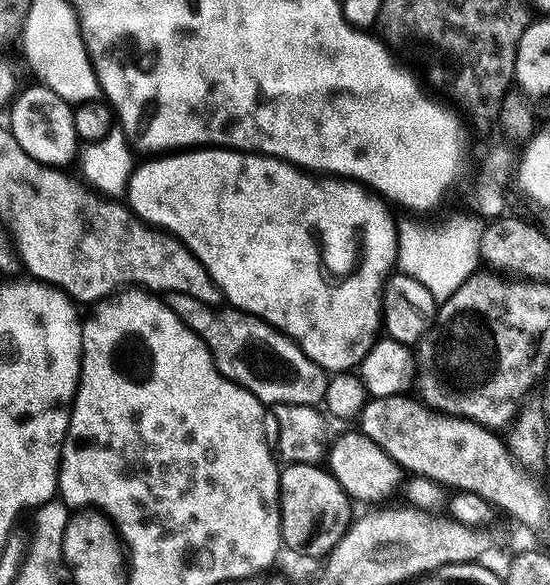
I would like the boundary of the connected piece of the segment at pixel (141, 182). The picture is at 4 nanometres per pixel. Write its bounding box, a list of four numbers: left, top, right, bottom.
[125,145,399,373]

